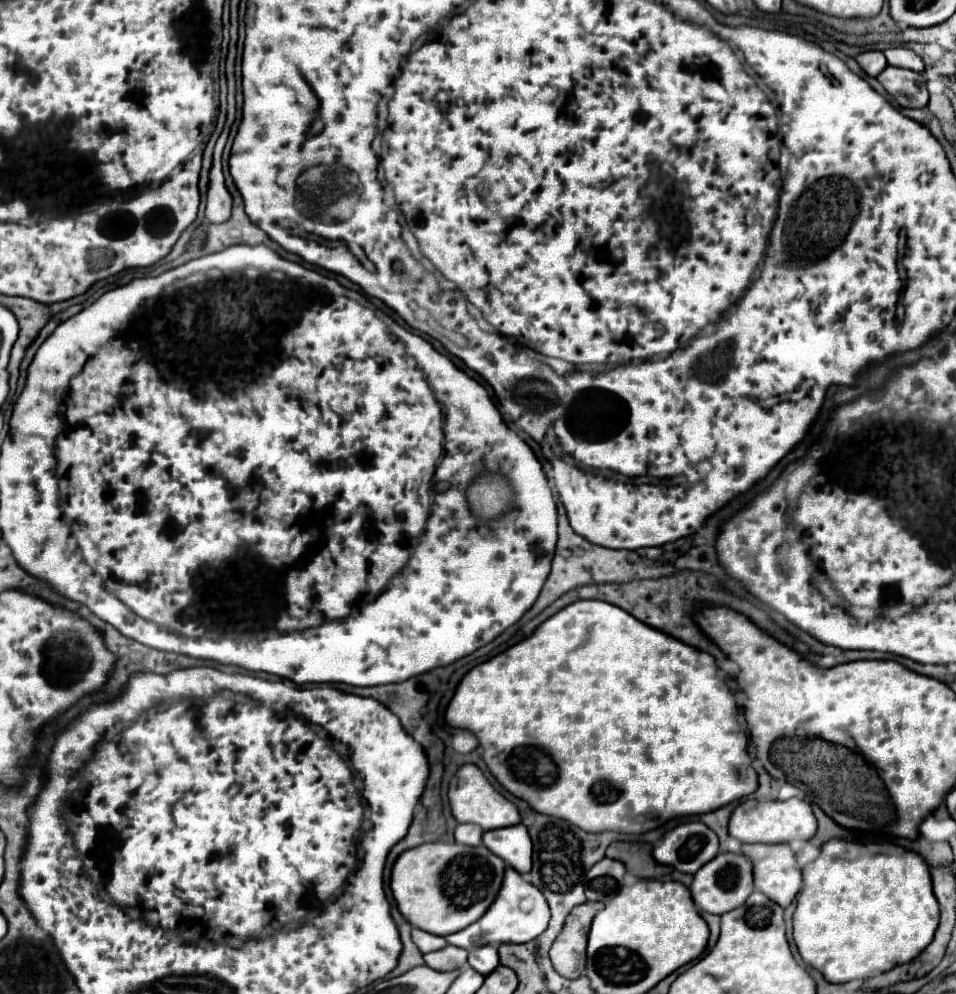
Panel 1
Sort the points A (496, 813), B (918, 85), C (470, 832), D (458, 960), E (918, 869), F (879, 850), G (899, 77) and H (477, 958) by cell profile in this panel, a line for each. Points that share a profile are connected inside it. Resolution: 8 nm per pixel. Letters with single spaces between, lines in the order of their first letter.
A
B G
C
D
E F
H

